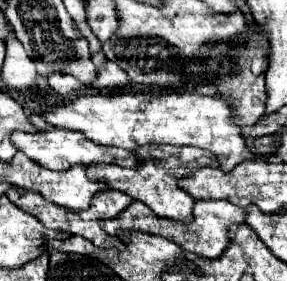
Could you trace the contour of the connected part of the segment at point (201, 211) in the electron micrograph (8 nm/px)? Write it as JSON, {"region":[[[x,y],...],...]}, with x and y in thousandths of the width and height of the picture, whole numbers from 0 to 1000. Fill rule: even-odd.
{"region":[[[467,712],[460,733],[446,733],[446,776],[390,776],[390,783],[362,783],[355,811],[383,833],[404,833],[404,819],[488,819],[509,833],[537,833],[537,840],[571,840],[599,861],[613,861],[634,890],[676,897],[690,911],[711,918],[760,918],[801,847],[794,847],[794,811],[815,790],[850,790],[850,747],[801,726],[801,719],[774,719],[774,712],[683,712],[683,733],[669,747],[676,783],[669,790],[613,790],[613,783],[585,783],[585,776],[551,776],[516,733],[502,733],[488,712]]]}

